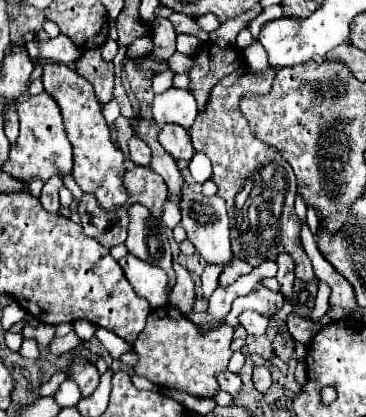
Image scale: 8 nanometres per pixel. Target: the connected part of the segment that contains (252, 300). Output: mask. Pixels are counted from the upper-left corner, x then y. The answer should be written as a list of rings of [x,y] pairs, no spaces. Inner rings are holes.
[[[255,287],[249,295],[245,297],[239,297],[233,301],[233,309],[227,313],[227,317],[223,321],[211,321],[211,323],[203,323],[203,325],[197,325],[199,333],[209,333],[213,331],[215,327],[219,325],[229,325],[229,327],[235,328],[239,321],[239,313],[243,313],[245,309],[253,309],[265,317],[273,317],[281,307],[283,307],[283,295],[281,293],[273,293],[265,287]]]

